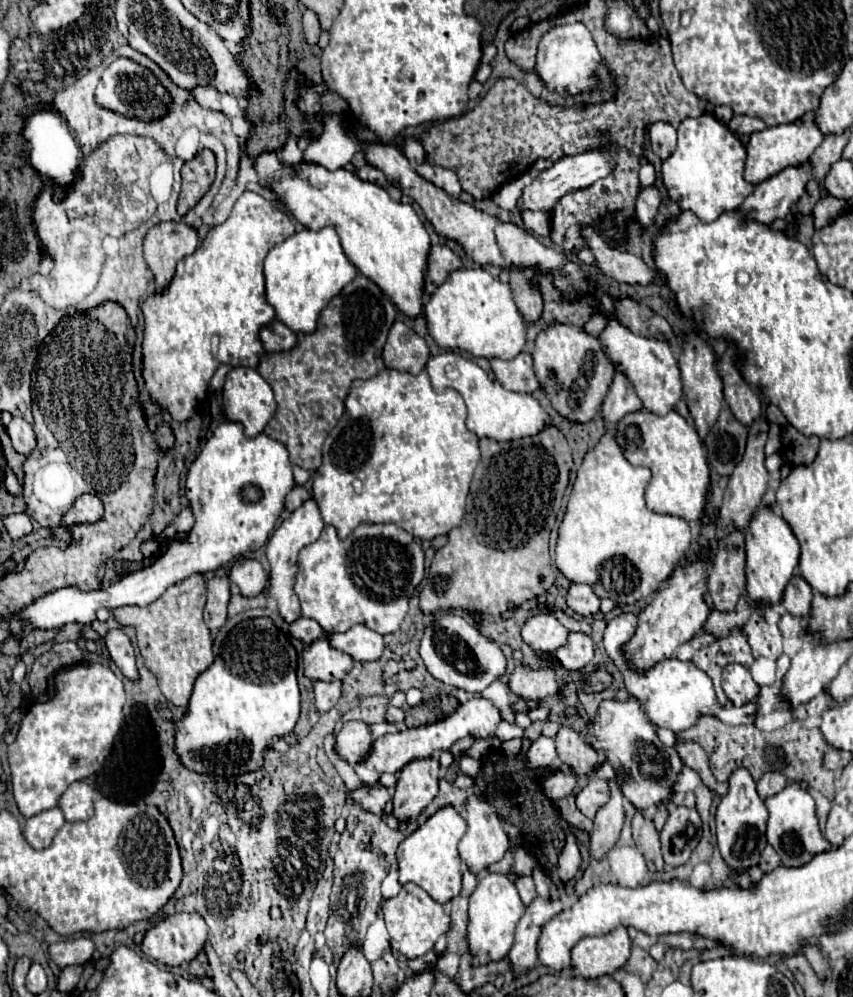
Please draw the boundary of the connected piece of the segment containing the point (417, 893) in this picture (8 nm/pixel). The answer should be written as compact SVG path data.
M404 884L398 896L384 900L382 912L384 912L384 922L386 922L386 928L388 928L388 934L390 934L392 950L406 956L406 958L424 956L428 950L434 948L436 940L440 936L444 936L450 928L450 918L442 910L442 906L438 902L434 902L428 896L428 892L424 892L416 884Z

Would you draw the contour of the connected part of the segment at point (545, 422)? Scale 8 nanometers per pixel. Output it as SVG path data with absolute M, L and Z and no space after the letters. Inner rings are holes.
M446 350L438 356L430 356L426 364L426 372L432 380L434 390L448 390L448 388L458 390L458 394L464 398L468 408L466 426L478 438L492 438L496 442L504 442L504 440L516 440L516 438L540 434L544 426L550 426L548 412L532 394L518 394L518 392L504 390L504 386L498 380L490 380L488 374L470 358L464 358L460 354L456 356L456 352ZM446 366L456 368L456 376L458 376L456 380L446 378Z

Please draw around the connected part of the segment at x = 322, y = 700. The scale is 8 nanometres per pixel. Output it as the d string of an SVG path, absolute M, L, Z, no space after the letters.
M314 682L314 694L316 694L316 710L318 714L326 714L336 702L340 700L340 682Z

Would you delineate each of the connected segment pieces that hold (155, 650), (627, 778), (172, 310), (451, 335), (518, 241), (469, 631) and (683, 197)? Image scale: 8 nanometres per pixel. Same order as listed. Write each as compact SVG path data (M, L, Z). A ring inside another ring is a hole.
M193 574L182 582L176 582L174 586L170 586L156 602L152 602L144 608L122 606L122 608L116 608L116 612L114 612L118 622L130 624L136 628L138 648L140 648L146 668L152 670L154 676L158 678L158 686L160 686L162 694L166 696L166 700L172 702L174 706L180 706L180 708L186 708L188 698L192 694L192 684L198 678L198 674L204 672L214 662L212 636L210 636L210 630L204 622L204 602L206 602L206 580L202 574Z
M630 698L628 702L602 702L592 730L592 746L596 750L604 750L610 766L614 766L614 770L622 776L622 792L634 804L634 808L644 810L646 806L672 804L674 784L684 764L674 748L668 748L658 740L648 716L642 712L640 702L636 698Z
M246 190L234 204L228 220L214 226L198 250L178 262L168 288L144 300L144 384L150 398L162 410L168 410L176 422L186 422L194 416L197 405L207 398L210 378L220 364L248 368L260 364L260 354L264 354L264 346L260 346L260 326L274 320L274 308L264 296L264 258L276 242L282 242L292 234L294 224L276 202Z
M482 268L452 272L424 306L428 330L438 346L466 350L472 356L512 360L526 346L526 320L520 314L508 284Z
M372 142L372 146L368 146L368 150L362 150L362 152L364 152L366 162L372 164L374 168L382 170L390 184L394 184L396 188L402 190L402 194L414 198L420 204L420 208L424 210L426 218L432 222L432 226L438 234L460 242L462 248L466 250L466 254L474 262L494 264L494 266L502 266L502 268L532 266L538 274L548 272L554 276L554 286L560 292L564 292L568 298L574 298L576 294L582 294L586 290L588 280L586 280L586 274L578 268L578 264L568 262L562 254L556 254L552 248L542 246L536 240L536 236L532 236L524 228L520 228L512 222L500 222L498 218L476 210L472 204L466 204L460 198L452 198L452 196L444 194L444 190L440 190L432 182L420 178L420 174L416 174L416 170L408 162L408 158L396 146L384 144L384 142Z
M442 614L436 622L432 622L424 630L424 638L420 642L420 656L426 664L426 670L434 678L442 680L442 666L446 666L450 668L448 684L472 694L480 694L486 686L490 686L494 680L504 676L506 664L508 664L508 658L498 642L494 642L492 638L486 638L474 626L470 626L464 618L452 616L452 614Z
M702 114L698 118L686 118L678 126L676 150L662 162L662 182L670 200L674 200L680 210L694 212L700 222L714 222L720 214L740 208L744 198L754 190L754 186L742 178L744 160L746 150L738 136L716 116Z

